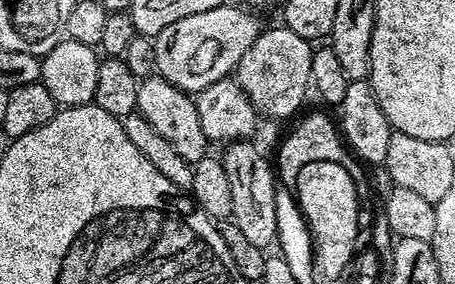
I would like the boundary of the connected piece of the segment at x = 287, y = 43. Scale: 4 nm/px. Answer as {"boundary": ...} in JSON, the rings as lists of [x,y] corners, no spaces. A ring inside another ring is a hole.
{"boundary":[[[286,26],[264,27],[237,67],[237,79],[247,93],[252,106],[260,117],[272,116],[283,120],[291,116],[303,104],[311,83],[312,41],[309,41]]]}

